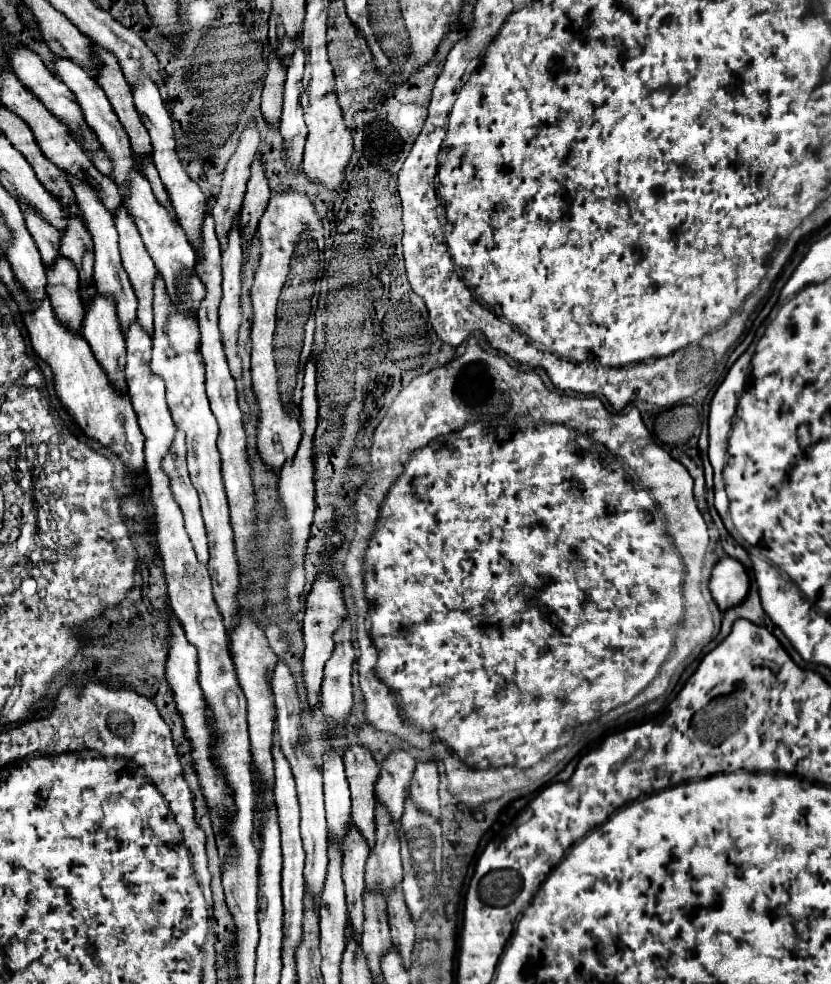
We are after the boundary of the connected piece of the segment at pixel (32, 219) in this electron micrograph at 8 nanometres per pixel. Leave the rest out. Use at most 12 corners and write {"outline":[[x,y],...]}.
{"outline":[[24,213],[24,221],[42,255],[52,267],[60,257],[60,231],[40,215]]}

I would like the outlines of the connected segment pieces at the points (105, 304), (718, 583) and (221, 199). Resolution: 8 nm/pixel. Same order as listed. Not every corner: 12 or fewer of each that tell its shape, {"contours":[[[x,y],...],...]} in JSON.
{"contours":[[[94,295],[82,335],[112,385],[128,391],[116,305]],[[728,555],[708,583],[720,611],[740,603],[750,583],[744,565]],[[254,123],[230,157],[212,205],[220,247],[240,215],[260,133]]]}

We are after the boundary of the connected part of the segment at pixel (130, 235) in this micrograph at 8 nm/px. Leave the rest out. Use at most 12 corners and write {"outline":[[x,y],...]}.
{"outline":[[132,217],[114,223],[124,269],[138,297],[138,321],[150,337],[158,275]]}

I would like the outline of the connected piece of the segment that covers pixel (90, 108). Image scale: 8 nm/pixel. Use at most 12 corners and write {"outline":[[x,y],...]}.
{"outline":[[56,59],[124,189],[134,171],[128,135],[108,97],[72,59]]}

